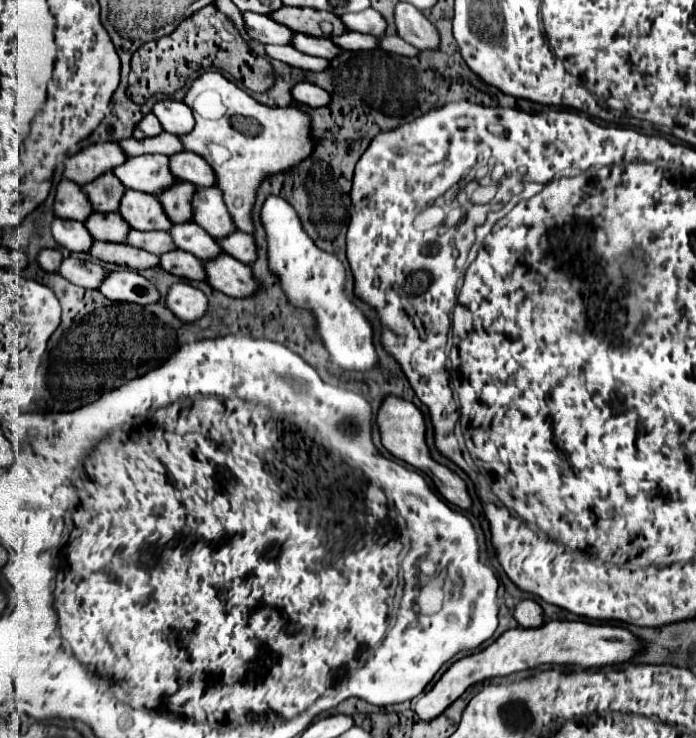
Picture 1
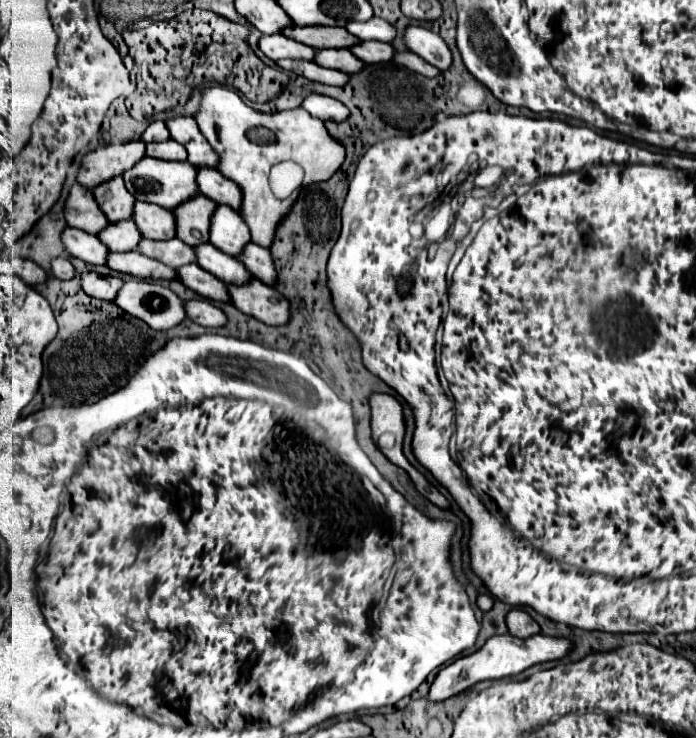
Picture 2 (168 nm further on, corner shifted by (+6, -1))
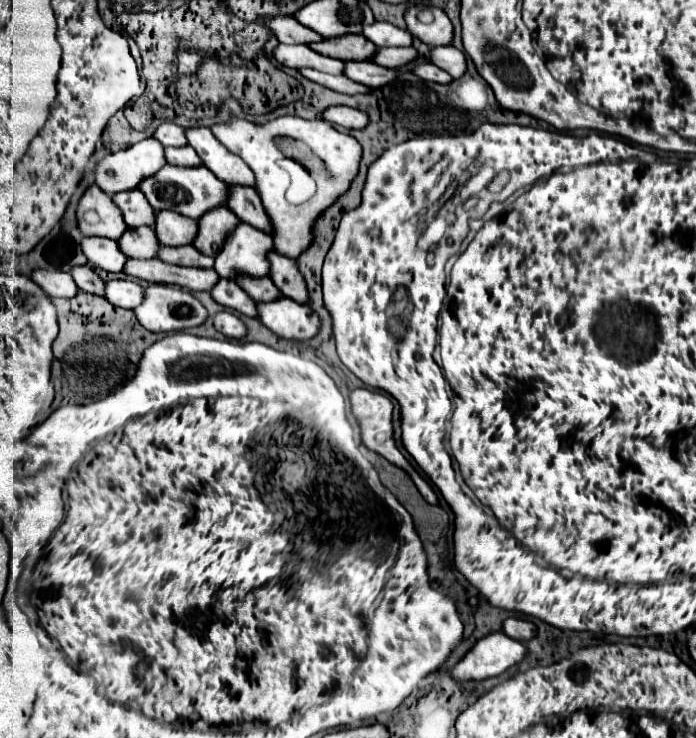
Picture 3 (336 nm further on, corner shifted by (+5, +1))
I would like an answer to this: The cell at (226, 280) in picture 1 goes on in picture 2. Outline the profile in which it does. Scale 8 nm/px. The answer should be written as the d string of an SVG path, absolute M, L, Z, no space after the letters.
M253 278L245 286L227 286L233 306L267 326L285 326L291 318L289 300L275 288Z

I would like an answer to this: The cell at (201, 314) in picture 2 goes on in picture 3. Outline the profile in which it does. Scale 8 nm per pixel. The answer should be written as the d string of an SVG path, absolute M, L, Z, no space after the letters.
M222 310L222 312L214 314L212 318L214 318L214 328L228 338L242 338L246 334L246 326L232 312Z

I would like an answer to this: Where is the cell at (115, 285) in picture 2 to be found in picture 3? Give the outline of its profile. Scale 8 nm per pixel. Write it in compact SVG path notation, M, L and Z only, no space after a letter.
M108 280L104 282L106 300L120 308L136 308L142 302L142 286L130 280Z

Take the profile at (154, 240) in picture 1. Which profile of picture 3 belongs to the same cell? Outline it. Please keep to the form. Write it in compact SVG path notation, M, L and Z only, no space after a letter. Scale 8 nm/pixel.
M188 244L188 246L160 246L158 258L168 264L196 266L196 268L212 268L212 262L214 262L214 258L200 254L192 244Z

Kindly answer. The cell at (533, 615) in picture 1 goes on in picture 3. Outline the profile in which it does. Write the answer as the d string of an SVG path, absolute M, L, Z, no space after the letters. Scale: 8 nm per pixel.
M506 618L504 620L504 632L520 642L526 642L530 638L534 638L536 634L536 626L528 620L520 620L520 618Z

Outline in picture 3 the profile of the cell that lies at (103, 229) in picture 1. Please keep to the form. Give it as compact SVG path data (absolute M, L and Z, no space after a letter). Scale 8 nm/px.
M140 226L136 230L128 228L118 238L118 246L128 258L156 258L156 250L160 244L150 226Z

